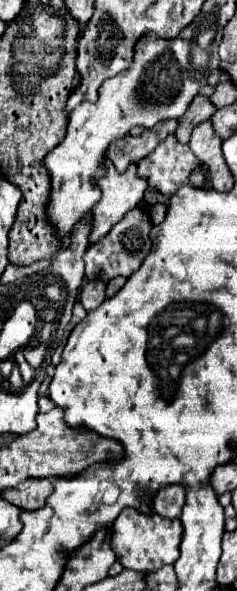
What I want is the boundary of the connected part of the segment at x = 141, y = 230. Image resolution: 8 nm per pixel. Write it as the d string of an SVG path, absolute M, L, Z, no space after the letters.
M133 208L129 214L125 214L125 218L121 218L121 222L117 222L117 226L113 226L113 230L109 230L109 234L105 234L105 238L101 238L101 242L95 242L93 246L87 248L85 252L85 278L101 278L101 282L109 282L117 276L125 276L129 278L139 266L141 262L147 258L149 250L151 250L151 240L149 240L149 230L151 230L151 218L145 214L143 208Z

